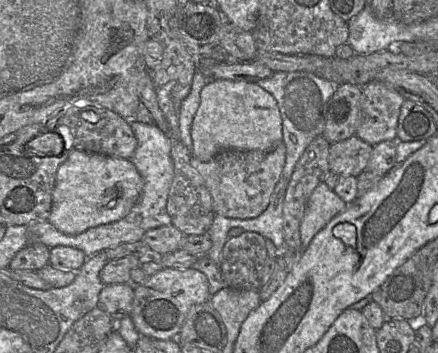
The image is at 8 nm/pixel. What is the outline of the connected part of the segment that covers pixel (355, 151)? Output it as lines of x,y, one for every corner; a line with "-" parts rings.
355,135
331,144
328,156
330,171
340,176
358,177
366,170
372,150
372,145

